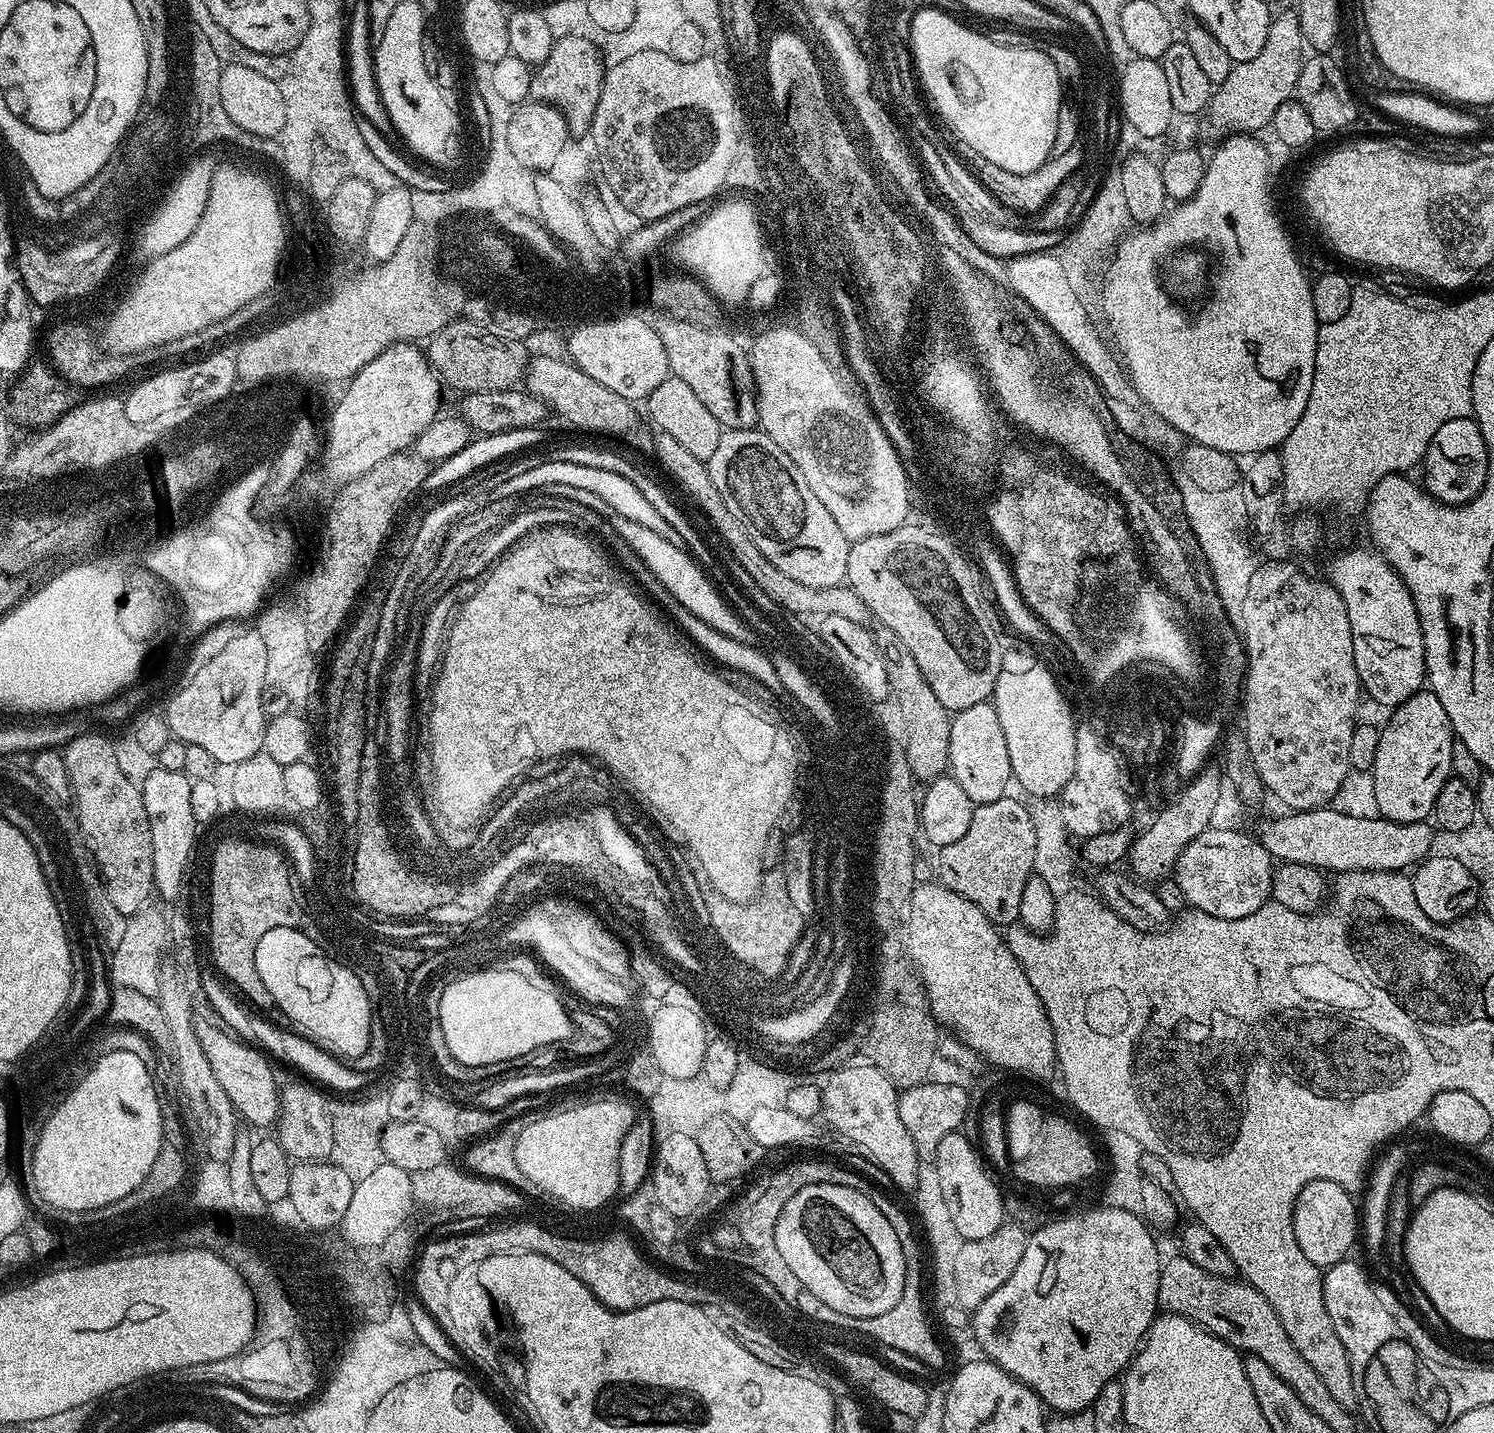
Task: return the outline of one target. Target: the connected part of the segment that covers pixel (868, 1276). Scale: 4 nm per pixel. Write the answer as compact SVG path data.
M815 1184L798 1190L778 1214L774 1242L801 1288L822 1298L842 1318L874 1318L902 1298L906 1258L902 1258L898 1234L886 1222L886 1214L850 1186Z

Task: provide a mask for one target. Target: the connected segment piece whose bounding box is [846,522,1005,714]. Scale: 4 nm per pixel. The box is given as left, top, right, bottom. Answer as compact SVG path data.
M906 522L898 530L855 541L848 550L846 577L847 587L853 588L858 598L866 602L873 617L902 638L914 654L935 697L952 714L985 703L995 693L996 683L1005 667L1000 636L992 625L992 612L984 601L984 592L967 558L955 546L947 535L939 536L931 527Z

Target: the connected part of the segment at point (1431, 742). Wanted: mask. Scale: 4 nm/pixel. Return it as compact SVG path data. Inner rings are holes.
M1431 690L1416 692L1406 702L1391 709L1389 718L1380 728L1378 754L1374 754L1371 774L1374 780L1374 796L1377 798L1381 817L1399 824L1427 821L1435 813L1438 790L1453 775L1451 768L1451 748L1454 741L1452 723L1446 714L1446 706L1438 702Z

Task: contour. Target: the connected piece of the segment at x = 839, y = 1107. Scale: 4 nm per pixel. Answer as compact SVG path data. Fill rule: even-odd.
M867 1062L861 1064L846 1064L827 1075L827 1082L823 1083L821 1092L823 1094L823 1106L821 1117L827 1124L842 1134L852 1143L860 1146L869 1158L900 1188L913 1191L917 1184L922 1161L917 1156L914 1140L907 1133L902 1118L898 1115L897 1098L899 1091L895 1084L880 1070Z

